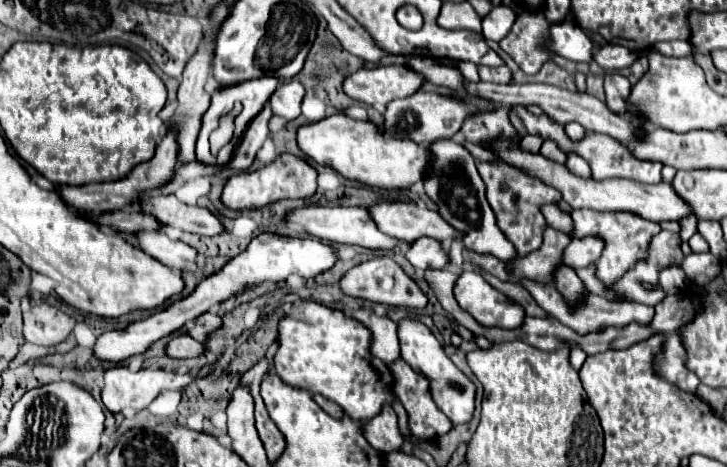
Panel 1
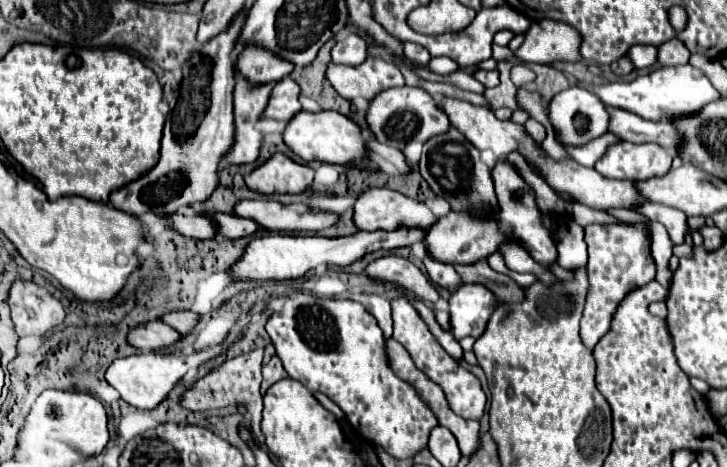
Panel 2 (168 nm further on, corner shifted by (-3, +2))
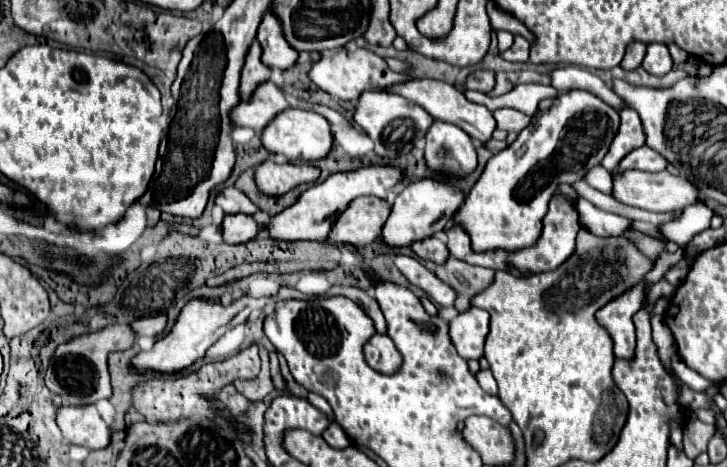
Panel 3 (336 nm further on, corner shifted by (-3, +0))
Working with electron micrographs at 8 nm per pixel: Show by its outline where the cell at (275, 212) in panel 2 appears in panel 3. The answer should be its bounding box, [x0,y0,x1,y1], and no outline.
[216,187,262,221]

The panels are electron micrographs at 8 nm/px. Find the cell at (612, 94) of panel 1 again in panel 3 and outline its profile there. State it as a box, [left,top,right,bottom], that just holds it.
[620,43,646,71]

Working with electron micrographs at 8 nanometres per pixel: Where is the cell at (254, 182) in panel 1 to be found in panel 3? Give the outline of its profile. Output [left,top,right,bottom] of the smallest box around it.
[254,161,320,195]

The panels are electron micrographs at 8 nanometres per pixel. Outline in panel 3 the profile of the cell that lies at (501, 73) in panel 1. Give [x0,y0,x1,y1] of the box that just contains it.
[466,71,496,93]

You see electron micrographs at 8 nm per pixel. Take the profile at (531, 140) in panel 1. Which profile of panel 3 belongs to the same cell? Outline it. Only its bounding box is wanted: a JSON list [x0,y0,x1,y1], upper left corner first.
[494,109,530,131]

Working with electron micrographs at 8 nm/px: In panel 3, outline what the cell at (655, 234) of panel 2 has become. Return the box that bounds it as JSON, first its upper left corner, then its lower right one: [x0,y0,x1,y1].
[576,199,632,237]

